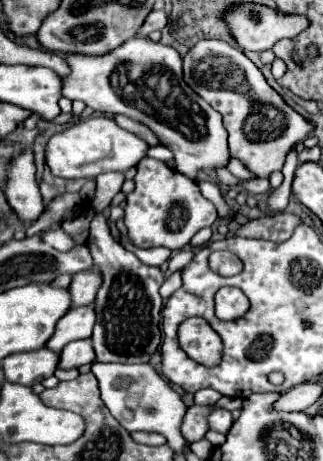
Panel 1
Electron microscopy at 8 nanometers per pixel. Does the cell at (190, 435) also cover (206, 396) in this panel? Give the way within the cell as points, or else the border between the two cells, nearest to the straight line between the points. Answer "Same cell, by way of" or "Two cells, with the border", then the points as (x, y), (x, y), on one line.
Two cells, with the border (192, 403), (201, 406), (213, 406)

